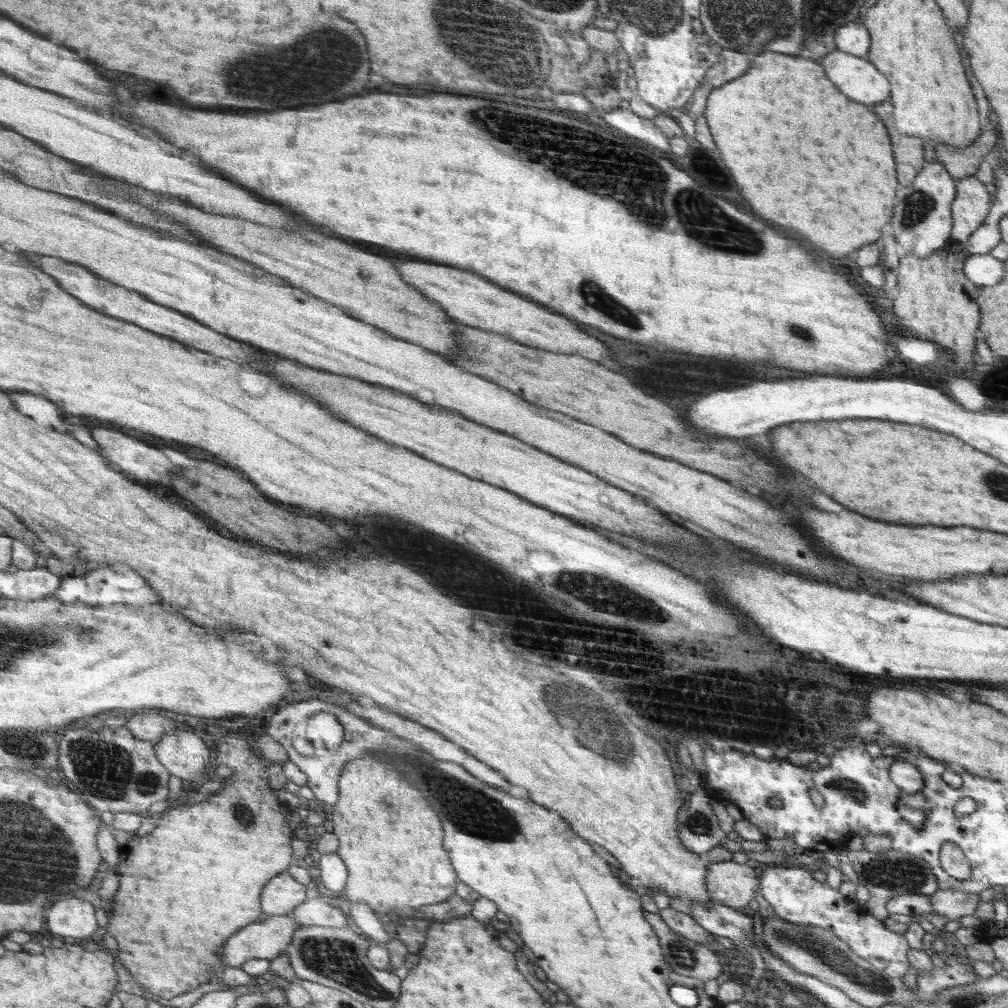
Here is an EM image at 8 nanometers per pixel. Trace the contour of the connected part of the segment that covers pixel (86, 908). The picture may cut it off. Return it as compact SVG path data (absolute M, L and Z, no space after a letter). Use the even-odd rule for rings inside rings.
M66 896L48 909L46 920L56 936L68 938L90 938L98 926L96 908L92 902L86 902L75 896Z

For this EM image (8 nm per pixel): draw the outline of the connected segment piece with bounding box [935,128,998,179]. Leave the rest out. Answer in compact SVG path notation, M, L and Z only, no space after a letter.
M986 128L986 132L968 147L954 148L947 144L937 143L935 155L947 168L951 177L961 179L971 177L979 169L984 156L997 147L994 130Z

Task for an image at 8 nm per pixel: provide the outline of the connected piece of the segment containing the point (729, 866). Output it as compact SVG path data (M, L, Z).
M725 860L710 864L708 870L706 889L714 902L741 911L754 898L758 878L752 868Z

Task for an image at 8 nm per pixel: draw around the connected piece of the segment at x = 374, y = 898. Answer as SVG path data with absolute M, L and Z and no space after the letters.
M367 752L367 754L364 755L362 758L351 760L349 763L347 763L347 765L345 766L345 770L342 771L342 774L341 774L340 798L337 800L336 803L328 807L328 810L331 814L332 822L333 822L333 833L338 837L338 840L339 840L337 853L339 854L339 857L344 861L344 864L346 865L346 869L348 870L348 878L345 885L345 890L342 896L339 897L339 900L349 901L350 903L360 903L360 902L366 903L366 905L368 905L368 907L370 907L370 909L372 909L372 911L374 911L376 915L380 916L384 920L403 917L407 915L408 906L410 906L410 915L411 915L411 910L413 910L413 916L414 916L414 909L416 909L416 906L425 907L430 904L436 905L437 903L448 901L449 897L452 896L454 892L457 892L456 884L458 884L458 880L459 880L458 878L456 878L456 872L454 872L454 868L452 867L452 863L450 862L450 857L448 856L448 853L446 852L446 850L444 850L444 847L443 847L444 831L442 830L442 824L440 824L440 820L438 820L438 816L436 816L436 812L434 812L434 810L432 810L432 808L428 806L428 802L426 802L426 800L422 798L422 794L420 794L420 792L418 792L416 788L412 788L412 786L410 786L410 784L408 784L408 782L406 782L406 780L404 780L404 778L402 778L402 776L400 776L400 774L398 774L398 772L396 772L394 768L398 770L396 766L389 764L388 760L381 760L380 756L373 756L373 754L369 754L369 752Z

